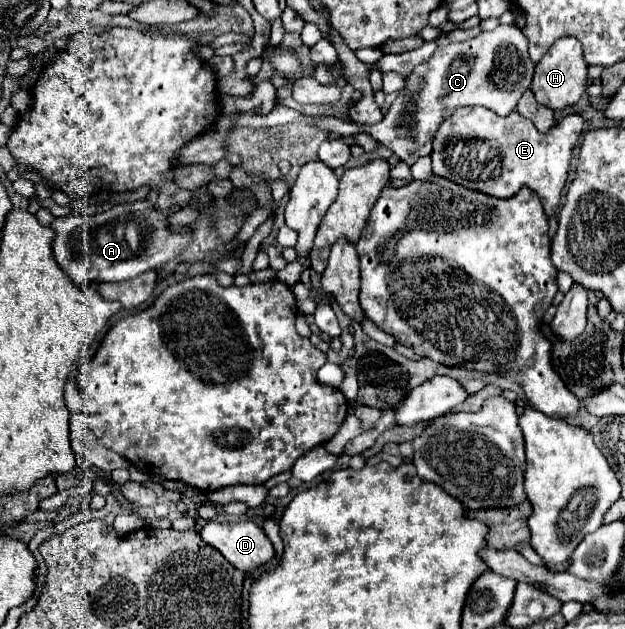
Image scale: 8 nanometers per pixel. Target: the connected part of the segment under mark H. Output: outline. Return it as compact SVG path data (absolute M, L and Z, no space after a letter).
M561 38L549 48L549 52L541 58L541 62L535 66L535 76L531 82L531 90L535 94L535 100L551 110L563 110L567 106L573 106L581 94L587 88L587 64L583 58L581 42L573 38Z

